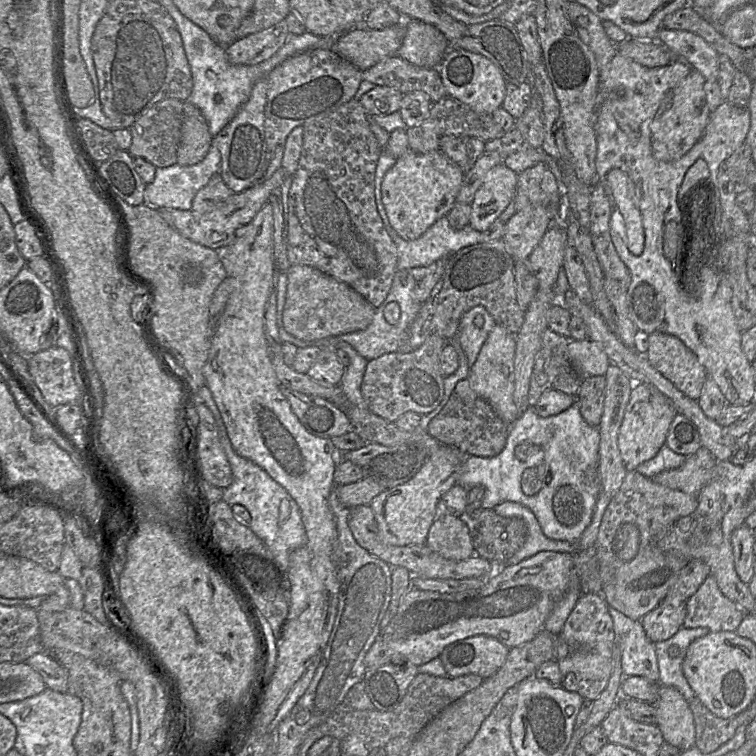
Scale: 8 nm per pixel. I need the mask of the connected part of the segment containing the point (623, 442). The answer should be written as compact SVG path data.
M634 383L618 434L618 447L627 472L653 458L665 444L669 426L677 414L671 402L654 386Z

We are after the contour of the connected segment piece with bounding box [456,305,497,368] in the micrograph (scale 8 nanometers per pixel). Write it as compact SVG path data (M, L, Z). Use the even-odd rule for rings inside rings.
M481 305L475 306L463 314L458 326L456 339L467 357L470 368L474 364L488 334L496 324L494 318ZM478 314L483 315L485 320L480 328L474 324L474 319Z

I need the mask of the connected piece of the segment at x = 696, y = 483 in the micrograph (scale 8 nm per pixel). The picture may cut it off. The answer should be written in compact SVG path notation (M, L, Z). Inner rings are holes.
M705 447L686 457L678 468L659 472L651 479L663 486L695 495L711 480L718 460Z

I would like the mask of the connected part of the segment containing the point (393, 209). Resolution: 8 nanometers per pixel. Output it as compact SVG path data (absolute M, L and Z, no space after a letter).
M408 149L386 172L381 183L381 199L389 223L405 240L419 238L456 203L464 173L440 150L416 153Z

